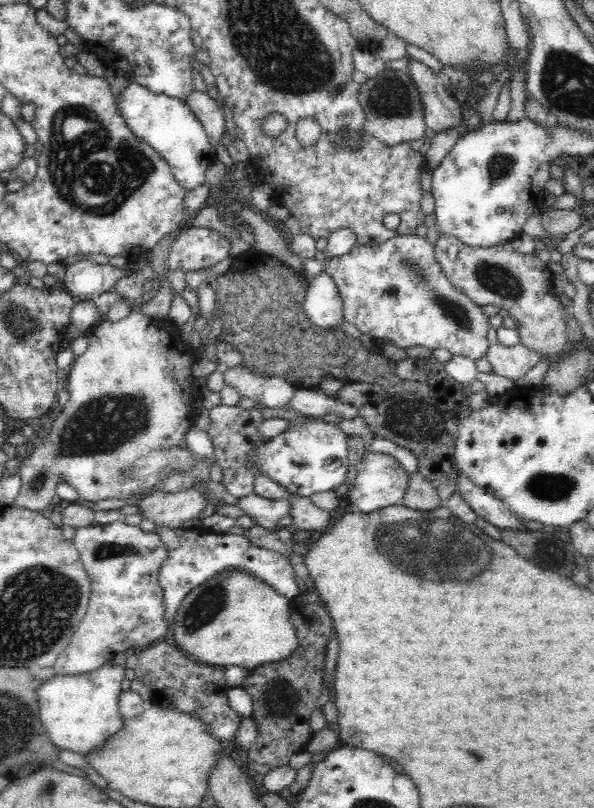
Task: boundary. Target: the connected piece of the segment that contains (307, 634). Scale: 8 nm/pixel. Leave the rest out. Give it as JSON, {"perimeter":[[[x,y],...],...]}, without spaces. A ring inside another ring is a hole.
{"perimeter":[[[308,586],[306,592],[300,592],[300,596],[290,600],[289,620],[298,638],[295,651],[288,658],[249,669],[246,678],[239,684],[250,697],[250,717],[258,731],[254,742],[247,750],[248,768],[260,775],[286,765],[294,754],[303,751],[313,736],[309,724],[310,716],[319,705],[316,702],[320,694],[318,678],[322,676],[324,656],[332,634],[330,616],[326,614],[326,610],[322,610],[318,594]],[[318,664],[320,664],[320,676],[318,676]]]}

